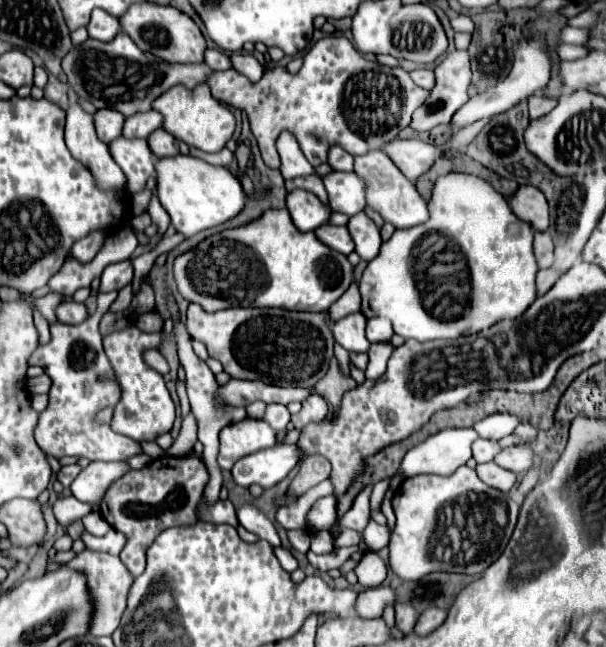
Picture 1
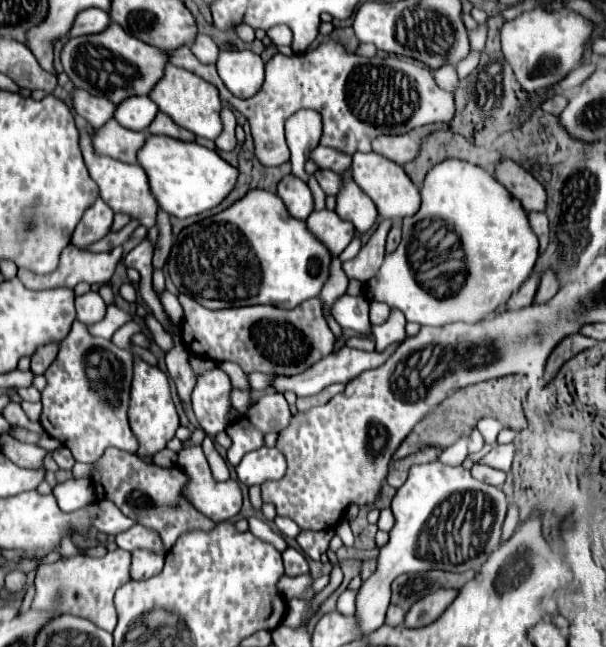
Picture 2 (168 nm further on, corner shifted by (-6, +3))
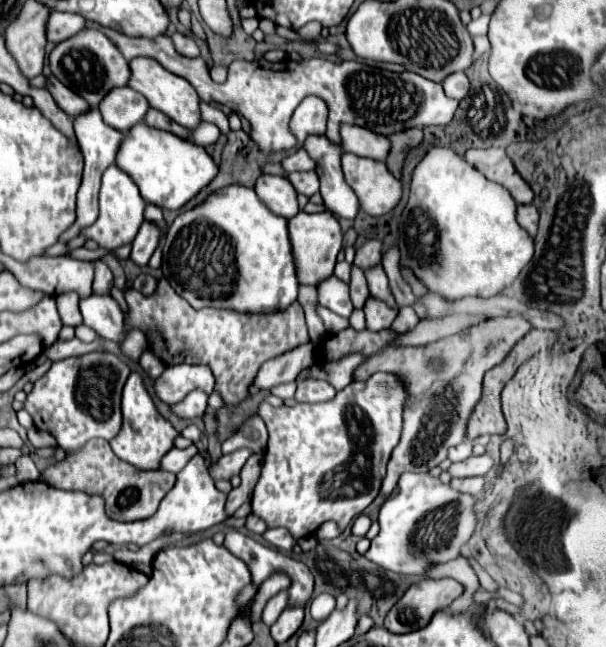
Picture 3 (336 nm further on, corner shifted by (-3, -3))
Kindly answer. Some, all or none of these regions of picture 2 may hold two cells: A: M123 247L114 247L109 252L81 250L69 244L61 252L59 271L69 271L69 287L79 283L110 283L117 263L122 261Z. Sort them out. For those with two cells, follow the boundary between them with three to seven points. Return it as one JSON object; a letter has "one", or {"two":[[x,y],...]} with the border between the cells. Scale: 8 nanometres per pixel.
{"A":"one"}

